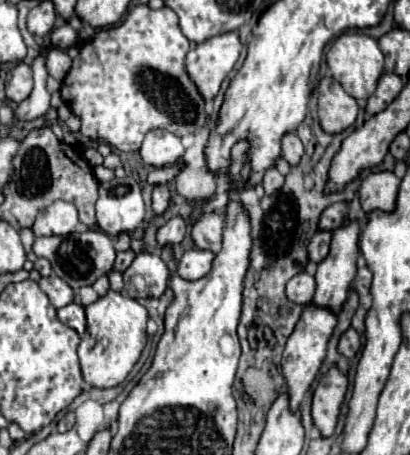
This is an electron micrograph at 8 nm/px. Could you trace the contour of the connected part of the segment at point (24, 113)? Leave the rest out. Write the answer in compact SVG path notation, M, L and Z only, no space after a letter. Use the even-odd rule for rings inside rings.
M40 49L38 57L32 63L32 71L34 71L34 89L28 95L28 99L24 99L22 103L18 103L16 107L16 115L22 121L30 121L30 119L38 119L44 117L46 111L50 109L50 93L46 89L46 79L48 79L48 69L46 69L46 53L44 49Z

